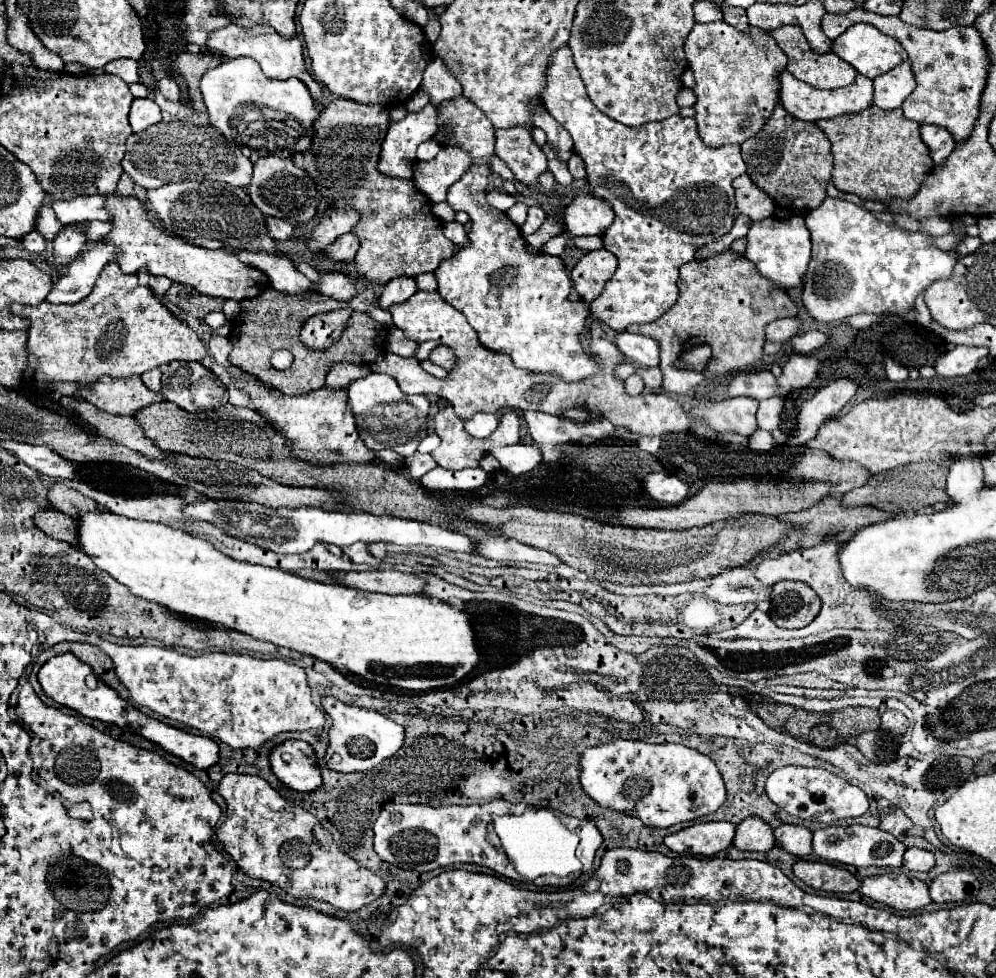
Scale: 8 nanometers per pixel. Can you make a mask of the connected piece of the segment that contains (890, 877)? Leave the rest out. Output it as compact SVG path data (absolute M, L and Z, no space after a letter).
M902 873L866 877L860 885L860 893L898 911L914 911L930 903L928 885L920 879L910 879Z

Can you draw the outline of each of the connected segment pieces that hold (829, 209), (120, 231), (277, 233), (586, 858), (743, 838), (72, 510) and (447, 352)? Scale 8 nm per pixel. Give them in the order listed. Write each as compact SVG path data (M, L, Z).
M824 199L824 203L806 215L806 227L812 233L812 261L804 279L802 299L816 321L842 321L856 313L896 313L904 317L920 291L934 281L952 277L958 253L934 247L932 239L952 230L949 218L923 219L922 231L906 231L878 221L870 211L842 201Z
M106 195L106 207L112 215L110 223L112 223L112 231L98 243L88 243L90 245L112 245L118 253L114 255L114 263L118 263L118 267L124 273L136 275L140 271L148 271L150 275L164 275L168 279L172 279L174 283L184 283L188 287L194 287L196 291L200 291L202 295L210 295L210 297L222 297L222 299L236 299L236 301L244 301L244 299L252 299L256 295L260 295L270 283L268 277L264 273L260 273L256 267L248 267L246 263L240 263L240 259L236 259L236 251L234 249L206 249L206 247L198 247L194 243L188 243L182 237L176 237L168 231L164 231L162 227L154 225L154 219L150 217L150 213L146 211L144 203L136 197L136 195Z
M266 217L266 227L268 227L268 233L272 235L272 239L290 239L292 235L292 225L286 223L284 219L278 219L278 217Z
M560 815L560 821L564 823L564 827L568 827L570 831L574 831L580 837L580 845L582 847L582 871L590 871L592 863L594 863L594 855L598 851L598 847L602 845L602 835L598 831L596 825L592 825L592 821L580 821L568 815Z
M748 817L736 827L734 847L740 851L770 851L774 845L772 827L760 817Z
M58 483L50 489L48 499L56 511L62 511L62 513L72 515L72 517L84 515L84 511L104 511L104 509L100 509L100 505L96 501L84 497L82 493L74 491L74 489L64 487L62 483Z
M441 344L436 347L432 353L430 353L430 361L450 371L450 369L454 367L454 361L456 361L456 357L454 357L454 352L452 349Z

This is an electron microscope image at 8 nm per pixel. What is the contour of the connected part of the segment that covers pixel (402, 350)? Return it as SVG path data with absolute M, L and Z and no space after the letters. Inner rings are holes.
M396 327L388 329L388 351L390 353L396 353L400 357L412 357L416 353L416 347L418 347L418 343L406 339L400 329L396 329Z

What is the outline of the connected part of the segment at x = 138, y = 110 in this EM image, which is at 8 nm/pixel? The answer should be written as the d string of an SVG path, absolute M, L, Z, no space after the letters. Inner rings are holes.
M134 99L132 109L130 109L130 125L134 133L140 133L148 129L150 125L156 125L162 121L160 107L154 99Z

